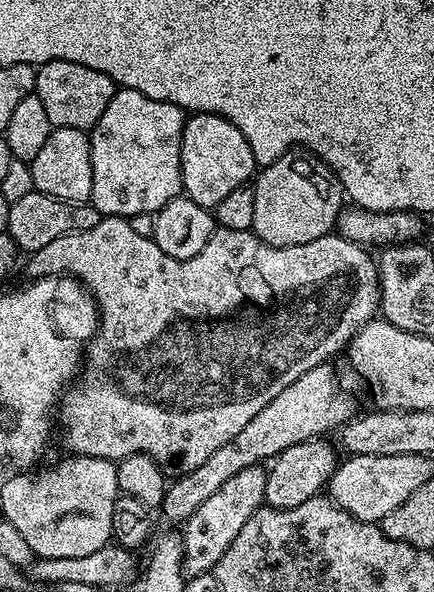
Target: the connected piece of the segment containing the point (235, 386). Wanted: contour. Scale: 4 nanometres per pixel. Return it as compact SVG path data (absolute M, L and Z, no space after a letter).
M103 216L95 228L77 230L74 234L59 236L59 240L51 240L44 248L32 251L29 262L30 275L33 278L61 276L68 272L73 278L93 295L97 302L99 325L93 339L83 351L83 365L79 377L66 389L59 403L59 426L65 429L65 446L74 455L87 457L103 457L107 461L118 463L132 454L145 454L161 465L162 470L173 476L187 472L195 472L199 464L203 464L217 449L223 448L227 440L235 440L243 428L247 428L255 415L263 412L287 384L295 384L303 372L311 372L311 368L326 365L332 354L337 354L348 347L349 341L361 331L361 327L374 321L381 301L381 282L377 278L377 264L366 247L358 242L342 238L336 232L325 234L319 240L311 240L311 244L295 244L294 246L269 246L259 240L252 230L214 229L211 240L203 247L199 256L191 256L191 260L175 260L175 256L167 256L159 244L155 244L147 236L138 236L133 231L127 218Z

